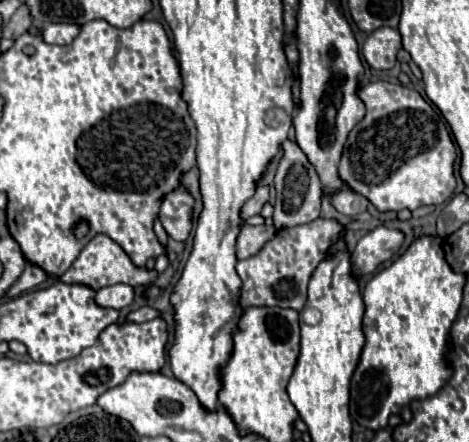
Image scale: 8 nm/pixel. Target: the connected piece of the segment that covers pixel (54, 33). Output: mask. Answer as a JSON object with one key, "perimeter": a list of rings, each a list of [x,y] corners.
{"perimeter":[[[48,24],[42,32],[42,40],[46,44],[70,44],[80,32],[80,26],[76,24]]]}

